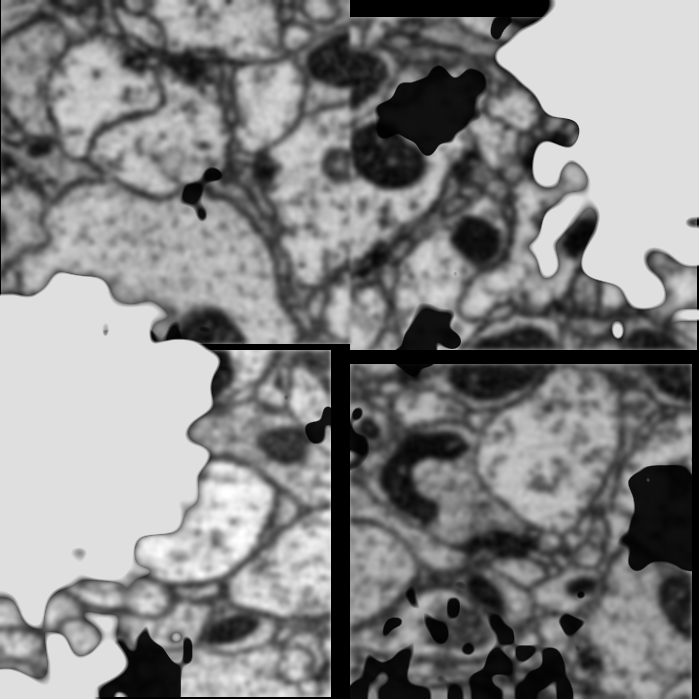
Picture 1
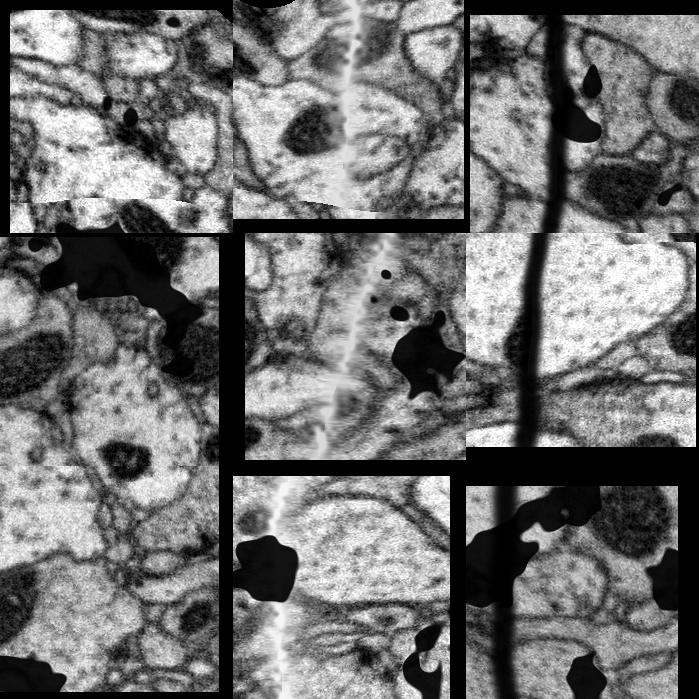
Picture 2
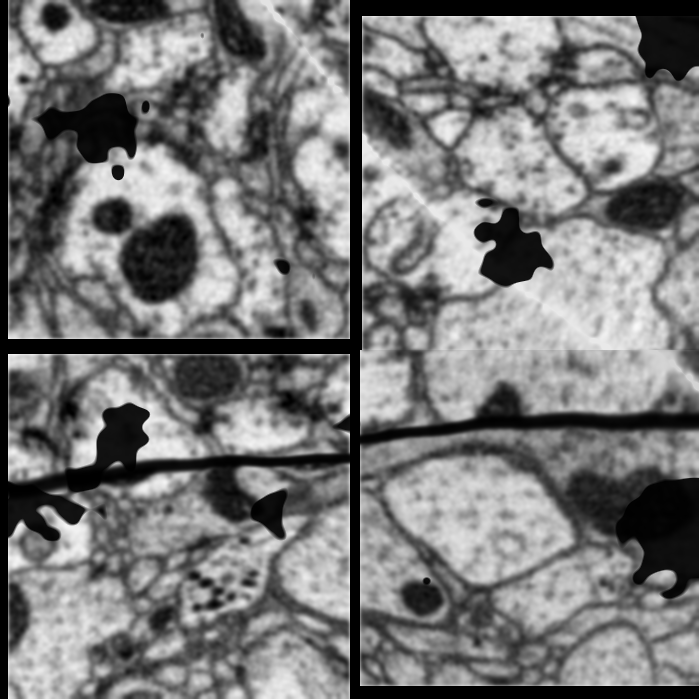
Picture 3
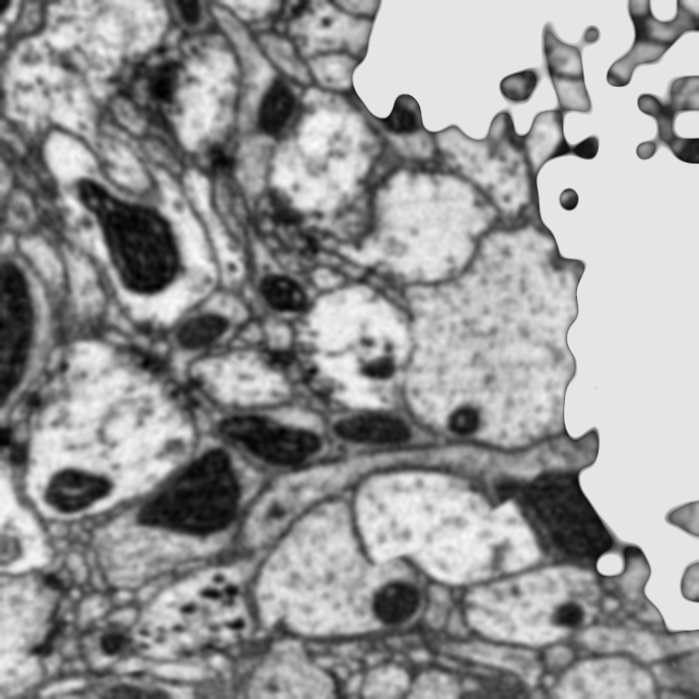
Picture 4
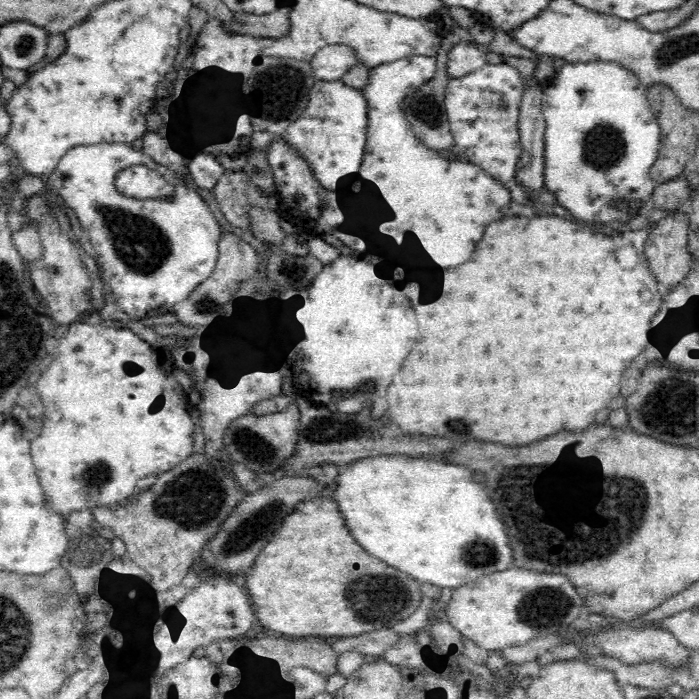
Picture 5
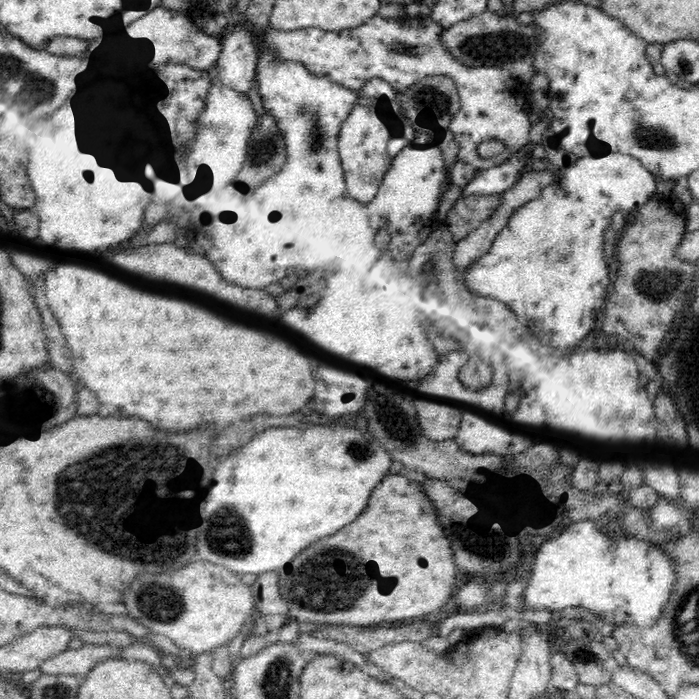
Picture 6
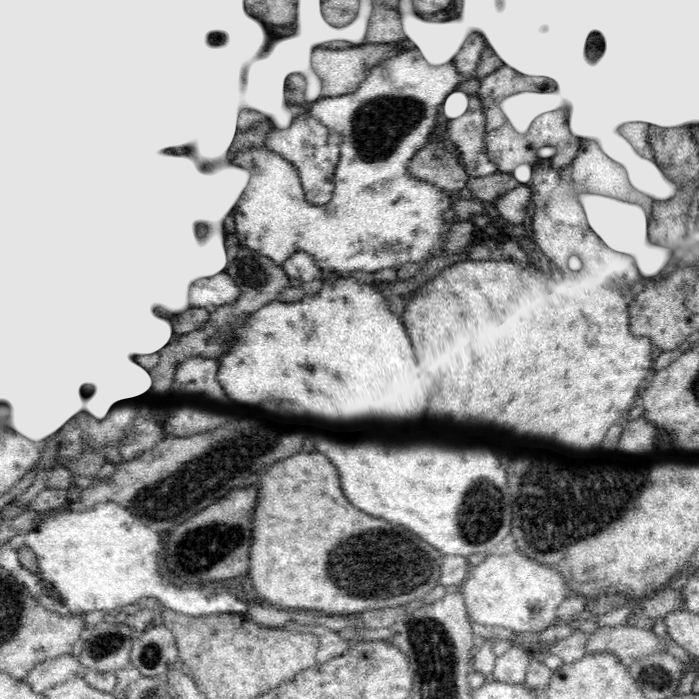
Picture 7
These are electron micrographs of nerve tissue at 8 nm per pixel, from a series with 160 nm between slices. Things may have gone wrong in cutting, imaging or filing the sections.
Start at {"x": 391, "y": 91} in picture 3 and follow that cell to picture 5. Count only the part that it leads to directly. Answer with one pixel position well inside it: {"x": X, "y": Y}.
{"x": 331, "y": 63}

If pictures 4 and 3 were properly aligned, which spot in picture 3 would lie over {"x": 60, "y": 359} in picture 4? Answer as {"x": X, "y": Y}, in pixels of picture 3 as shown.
{"x": 76, "y": 374}

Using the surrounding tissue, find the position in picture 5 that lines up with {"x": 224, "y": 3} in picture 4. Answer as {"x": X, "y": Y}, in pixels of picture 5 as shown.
{"x": 237, "y": 3}

